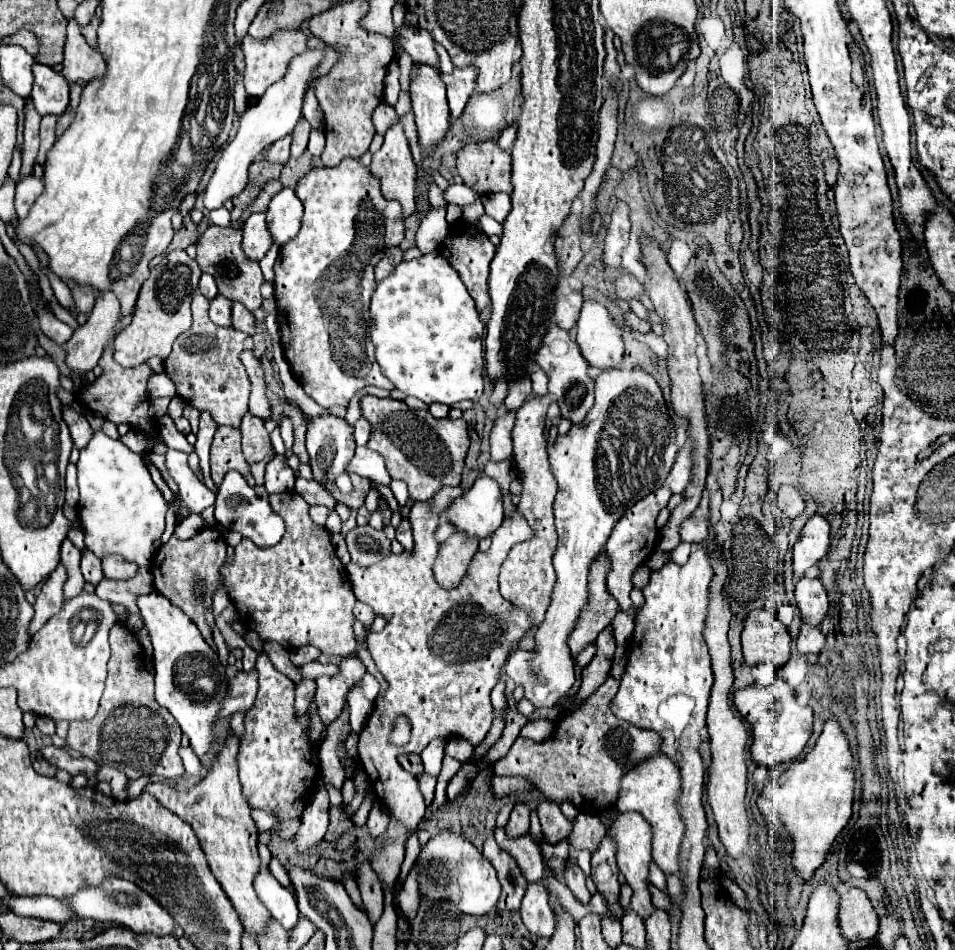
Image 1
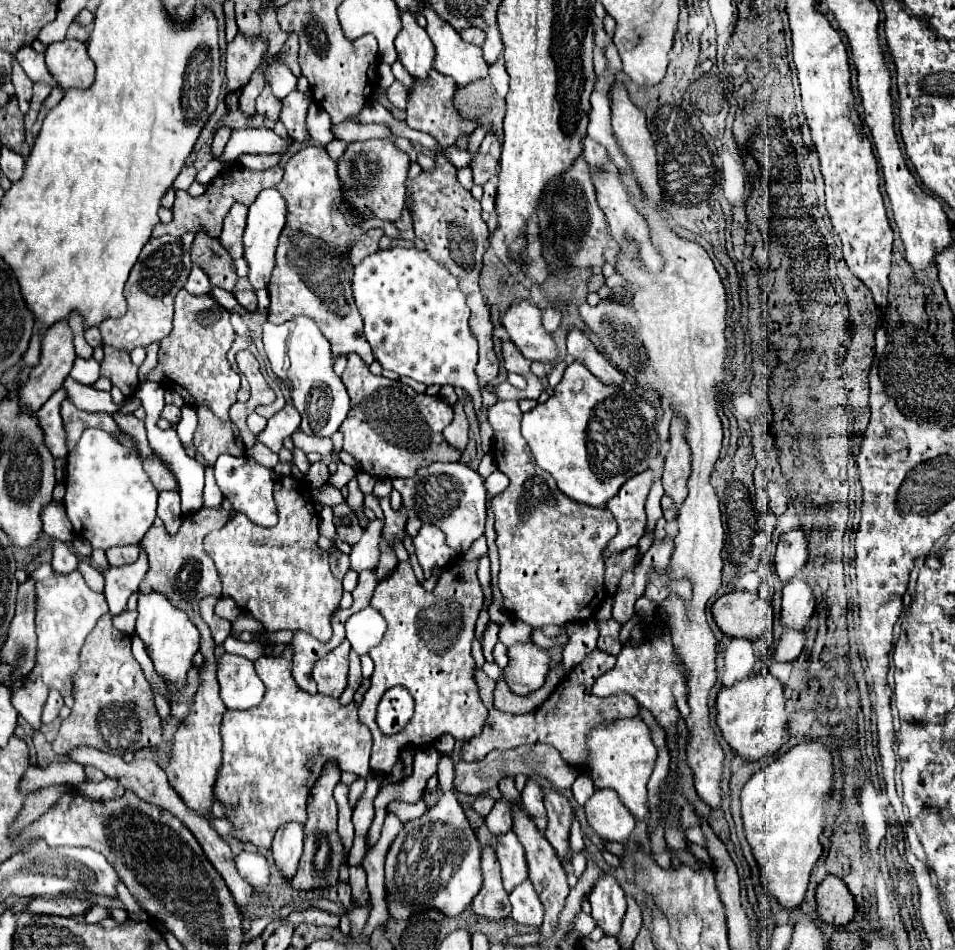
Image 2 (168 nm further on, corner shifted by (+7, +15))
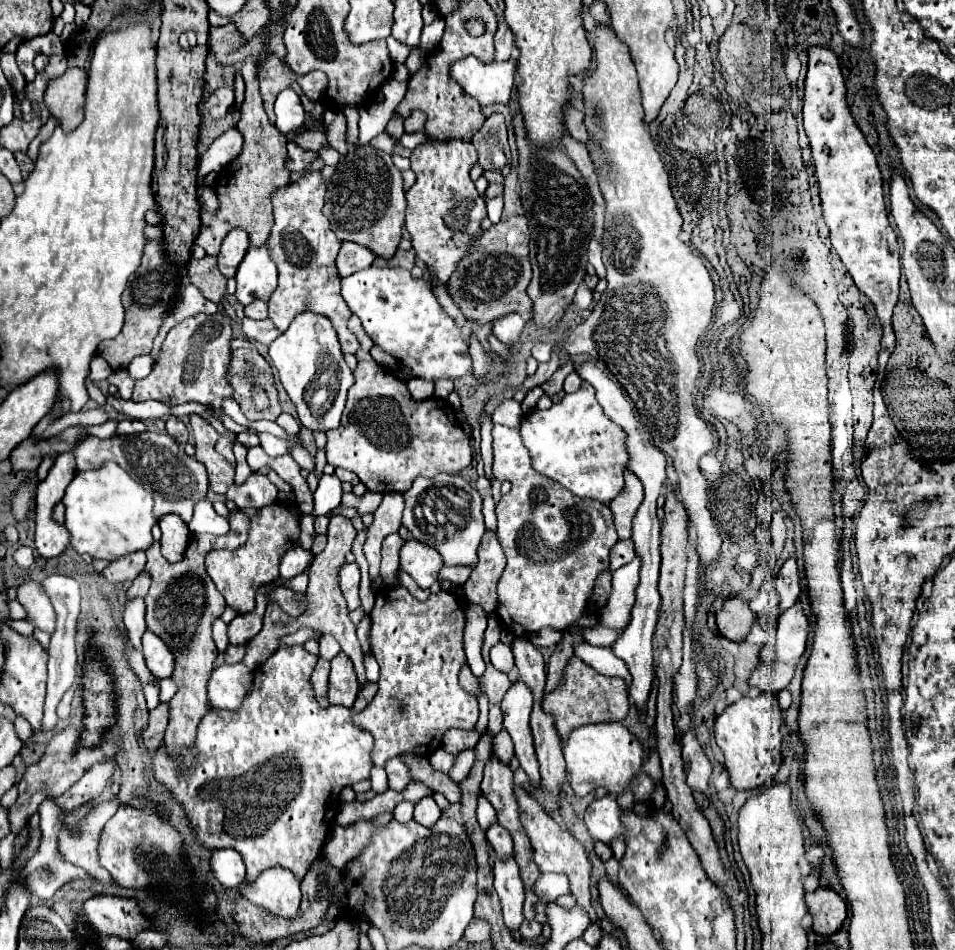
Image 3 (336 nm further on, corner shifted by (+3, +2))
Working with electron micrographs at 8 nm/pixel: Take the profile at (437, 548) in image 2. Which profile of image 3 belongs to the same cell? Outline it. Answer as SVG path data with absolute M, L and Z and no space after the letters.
M407 540L399 550L399 566L421 588L429 588L433 582L437 582L437 572L441 570L443 562L439 552L431 546L425 546L417 540Z

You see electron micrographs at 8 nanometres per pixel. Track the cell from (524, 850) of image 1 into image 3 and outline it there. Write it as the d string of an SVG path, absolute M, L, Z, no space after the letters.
M513 858L495 862L495 890L499 894L503 922L509 930L517 930L523 922L523 902L525 902L525 886L519 876L519 868Z

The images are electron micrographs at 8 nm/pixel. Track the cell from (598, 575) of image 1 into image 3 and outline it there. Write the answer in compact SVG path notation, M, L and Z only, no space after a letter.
M501 424L493 426L493 474L499 480L509 480L513 484L511 492L501 498L497 504L497 536L505 552L507 564L501 574L497 594L497 616L501 624L515 636L527 638L543 626L563 630L583 616L591 588L599 572L609 566L609 550L619 540L613 518L609 514L609 528L601 508L595 508L591 500L573 496L569 490L563 490L555 480L545 478L531 466L527 448L521 442L519 428L507 428Z

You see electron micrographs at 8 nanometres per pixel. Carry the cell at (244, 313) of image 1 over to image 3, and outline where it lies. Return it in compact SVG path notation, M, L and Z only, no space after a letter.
M251 302L247 308L245 308L245 316L247 318L255 318L255 320L263 320L267 318L267 302Z

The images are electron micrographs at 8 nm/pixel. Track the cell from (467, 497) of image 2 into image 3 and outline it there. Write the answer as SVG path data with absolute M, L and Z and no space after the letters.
M437 474L435 478L417 478L413 486L403 492L405 510L403 526L411 536L435 550L439 550L445 566L473 566L477 564L477 548L485 532L481 514L481 496L461 476Z

